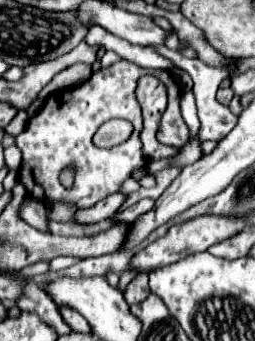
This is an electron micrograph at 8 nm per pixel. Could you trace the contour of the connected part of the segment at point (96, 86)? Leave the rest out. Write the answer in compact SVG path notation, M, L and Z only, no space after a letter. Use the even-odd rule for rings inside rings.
M120 60L108 68L102 68L90 76L82 86L72 86L60 92L54 92L46 98L42 110L32 116L26 124L26 130L16 136L16 146L22 150L22 166L20 166L20 182L24 184L28 196L40 202L74 202L78 208L94 206L94 202L106 198L120 190L122 182L130 178L132 170L142 168L146 164L142 156L142 108L136 100L136 82L144 74L154 74L168 90L168 108L162 114L160 130L156 140L160 144L170 144L174 148L182 148L188 138L190 130L180 114L180 96L182 88L176 84L174 76L166 70L146 70L128 60ZM112 118L124 118L132 122L134 132L132 136L108 150L96 148L92 144L94 132ZM64 168L74 168L74 186L68 190L60 182L60 172Z

